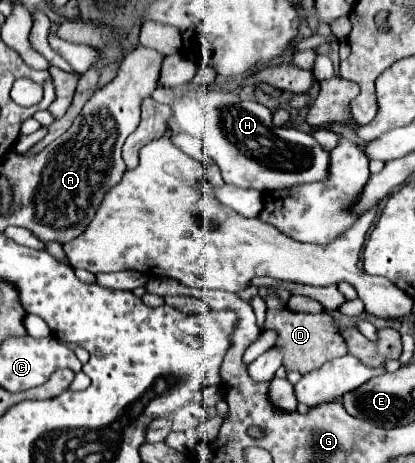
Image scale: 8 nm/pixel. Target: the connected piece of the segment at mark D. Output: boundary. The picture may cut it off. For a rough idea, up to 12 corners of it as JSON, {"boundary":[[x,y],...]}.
{"boundary":[[267,298],[287,372],[307,374],[347,354],[327,314],[291,314]]}

